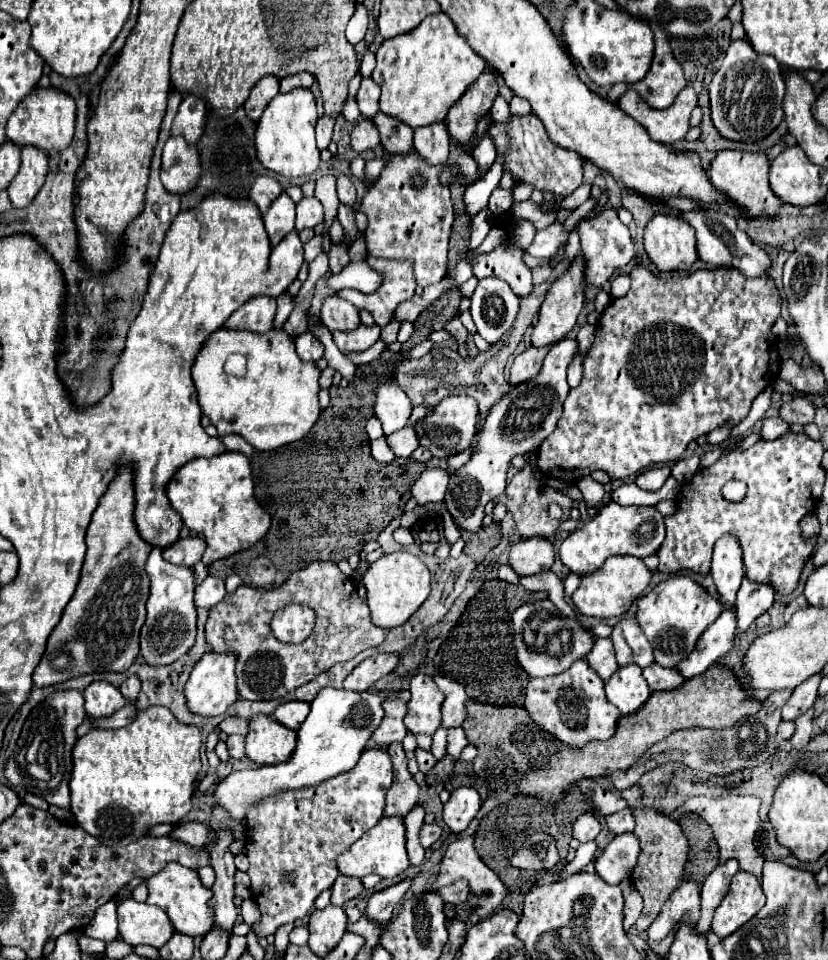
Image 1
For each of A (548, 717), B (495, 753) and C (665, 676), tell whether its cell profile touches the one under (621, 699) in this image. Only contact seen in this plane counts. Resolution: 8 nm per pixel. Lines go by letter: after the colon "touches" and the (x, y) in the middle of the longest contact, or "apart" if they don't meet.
A: touches (609, 700)
B: touches (640, 708)
C: touches (646, 681)

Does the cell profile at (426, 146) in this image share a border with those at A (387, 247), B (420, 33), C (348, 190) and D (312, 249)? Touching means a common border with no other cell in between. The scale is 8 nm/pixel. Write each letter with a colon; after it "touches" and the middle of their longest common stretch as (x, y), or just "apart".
A: touches (425, 158)
B: touches (428, 124)
C: apart
D: apart

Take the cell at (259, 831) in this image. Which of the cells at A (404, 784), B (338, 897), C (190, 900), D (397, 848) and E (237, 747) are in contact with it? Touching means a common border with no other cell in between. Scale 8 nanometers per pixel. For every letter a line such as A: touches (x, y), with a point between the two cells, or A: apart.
A: touches (392, 780)
B: touches (333, 882)
C: apart
D: touches (353, 843)
E: apart

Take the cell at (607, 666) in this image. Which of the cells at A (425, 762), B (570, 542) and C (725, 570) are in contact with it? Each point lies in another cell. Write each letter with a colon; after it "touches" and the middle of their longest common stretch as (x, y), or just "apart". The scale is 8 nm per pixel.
A: apart
B: apart
C: apart

